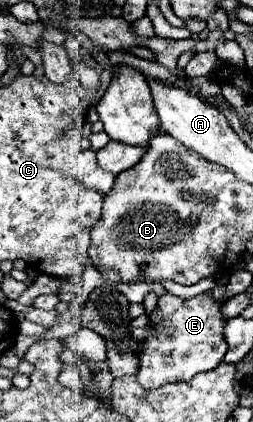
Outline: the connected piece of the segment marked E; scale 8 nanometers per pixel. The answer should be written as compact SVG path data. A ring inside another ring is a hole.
M171 293L159 297L155 311L149 315L151 335L143 343L143 359L139 367L139 383L145 389L157 389L167 383L191 381L201 371L211 371L217 367L227 351L227 343L223 339L223 323L225 319L219 313L219 303L209 297L209 293L201 293L191 299L181 299Z

